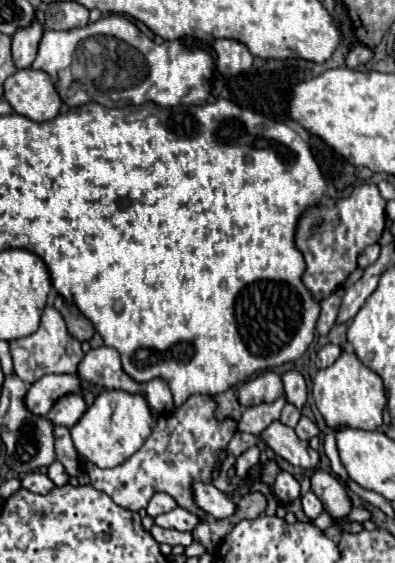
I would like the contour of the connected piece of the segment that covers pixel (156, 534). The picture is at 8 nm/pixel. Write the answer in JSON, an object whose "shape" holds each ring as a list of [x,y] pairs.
{"shape":[[[154,525],[150,529],[152,537],[158,541],[158,543],[168,543],[168,545],[184,545],[188,547],[192,543],[192,533],[188,531],[176,531],[176,529],[162,529],[158,525]]]}

